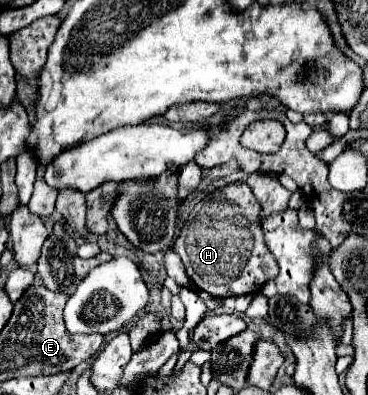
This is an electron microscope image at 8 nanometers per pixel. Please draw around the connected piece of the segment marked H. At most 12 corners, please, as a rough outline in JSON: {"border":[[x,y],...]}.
{"border":[[246,182],[206,196],[174,242],[216,296],[254,294],[278,264]]}

